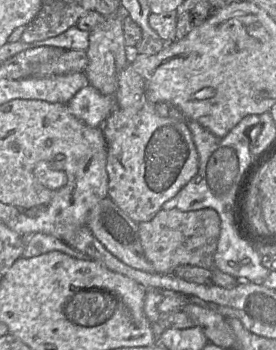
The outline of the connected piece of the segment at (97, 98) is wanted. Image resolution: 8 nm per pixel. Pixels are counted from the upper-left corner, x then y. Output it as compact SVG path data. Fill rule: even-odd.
M92 85L81 88L67 103L70 112L90 127L102 127L117 106L115 96L104 95Z

